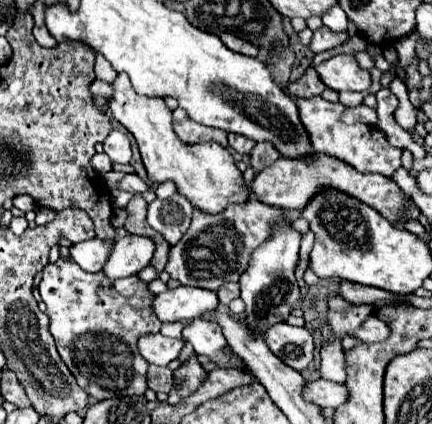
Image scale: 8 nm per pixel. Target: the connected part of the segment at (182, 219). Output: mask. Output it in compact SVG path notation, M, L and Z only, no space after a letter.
M179 193L171 195L169 199L161 201L155 199L147 207L147 221L149 225L163 235L163 239L169 245L177 245L183 237L183 233L191 225L191 203L187 203L185 197L179 197Z

